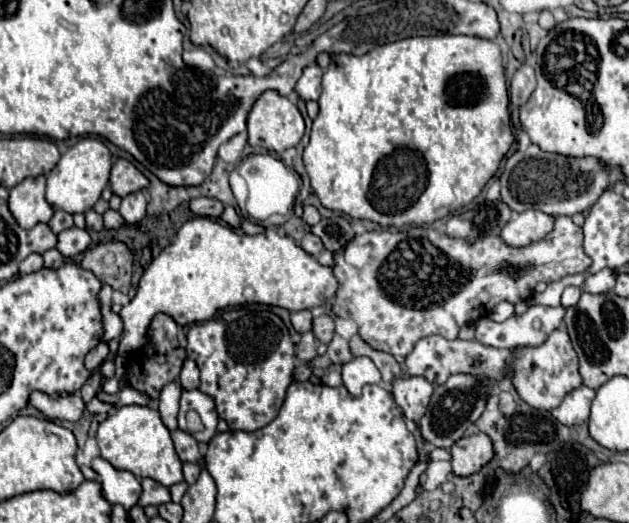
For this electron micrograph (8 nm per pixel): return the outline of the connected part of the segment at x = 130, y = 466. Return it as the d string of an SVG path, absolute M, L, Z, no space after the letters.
M122 406L114 410L96 432L100 456L106 458L114 468L128 470L136 478L152 478L162 486L182 482L182 462L174 450L170 430L162 424L156 408L150 406Z

